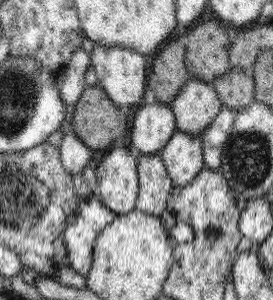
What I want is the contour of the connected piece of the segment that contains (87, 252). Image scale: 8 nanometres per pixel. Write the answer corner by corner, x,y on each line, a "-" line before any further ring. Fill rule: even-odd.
97,193
79,200
76,211
68,217
63,231
70,267
77,273
83,276
89,273
97,236
116,217
116,213
100,200

